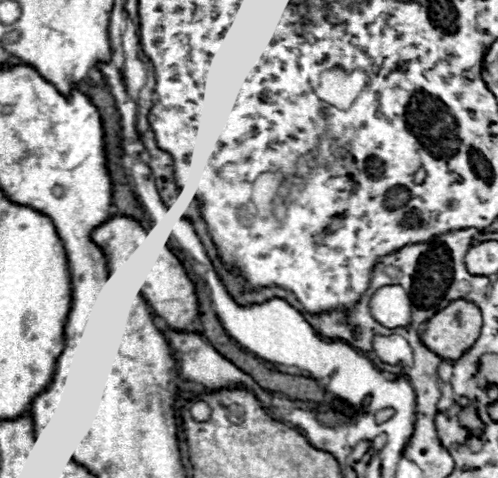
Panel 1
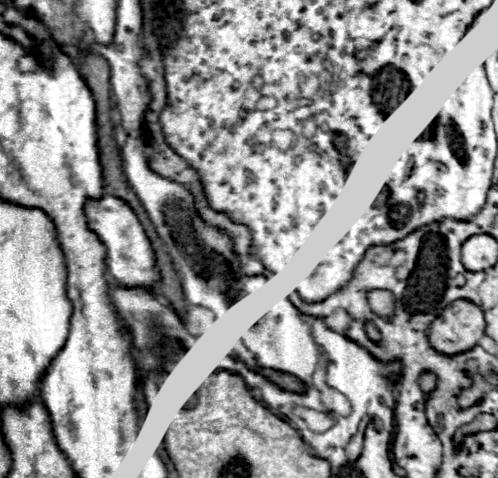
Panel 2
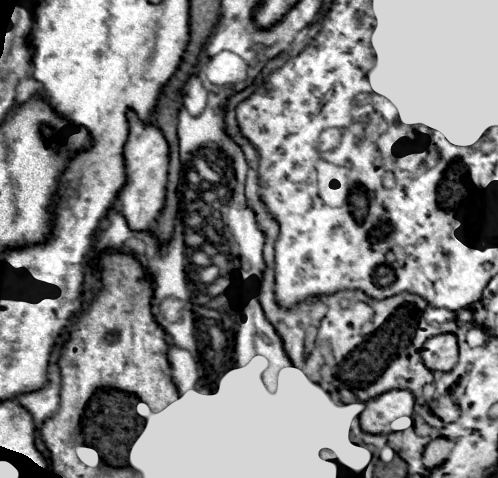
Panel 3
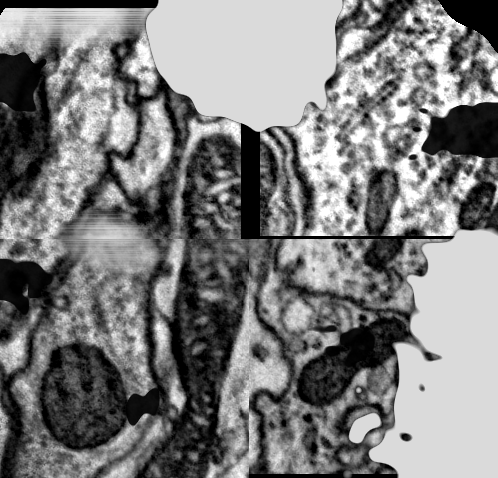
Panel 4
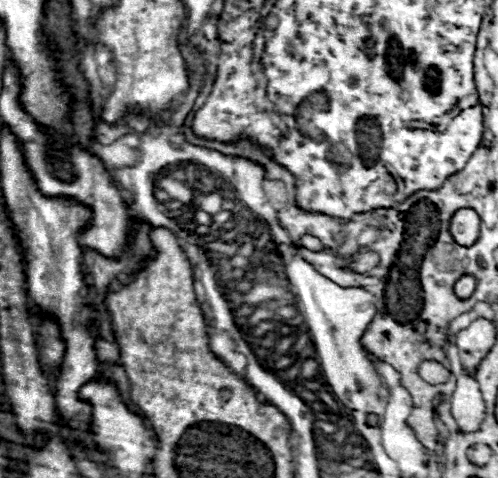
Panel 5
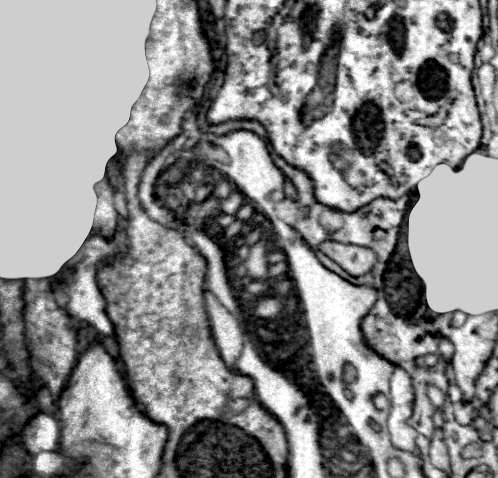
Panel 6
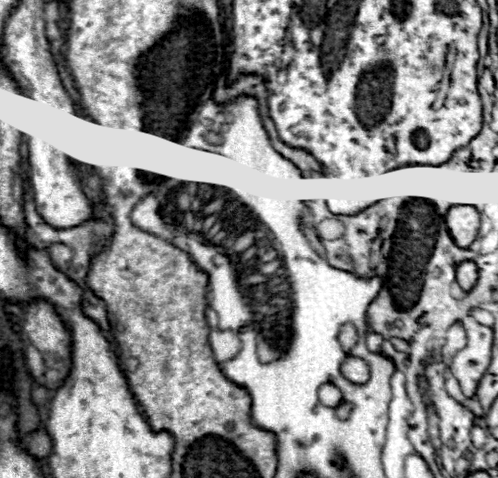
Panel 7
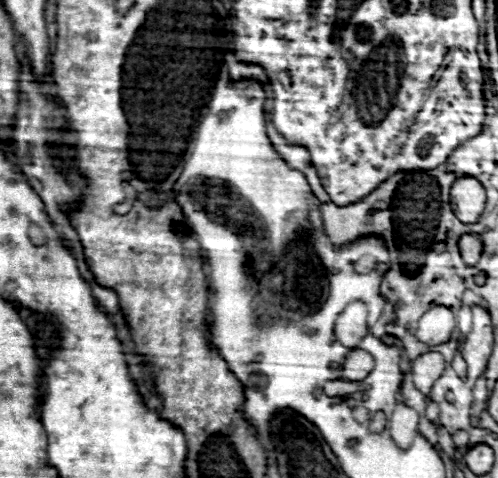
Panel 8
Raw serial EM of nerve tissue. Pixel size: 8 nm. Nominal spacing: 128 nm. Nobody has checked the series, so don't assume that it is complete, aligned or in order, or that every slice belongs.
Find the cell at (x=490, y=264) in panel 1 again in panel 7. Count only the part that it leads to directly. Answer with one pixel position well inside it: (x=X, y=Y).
(x=463, y=221)

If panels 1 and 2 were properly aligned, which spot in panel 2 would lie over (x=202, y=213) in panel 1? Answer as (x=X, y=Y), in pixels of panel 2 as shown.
(x=187, y=204)

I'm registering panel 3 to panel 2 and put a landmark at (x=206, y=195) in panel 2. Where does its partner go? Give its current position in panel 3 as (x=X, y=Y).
(x=238, y=189)

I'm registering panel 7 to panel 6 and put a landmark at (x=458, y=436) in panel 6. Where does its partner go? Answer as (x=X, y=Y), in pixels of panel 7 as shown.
(x=455, y=451)

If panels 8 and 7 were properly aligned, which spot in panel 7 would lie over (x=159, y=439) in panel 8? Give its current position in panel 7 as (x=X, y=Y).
(x=157, y=450)

